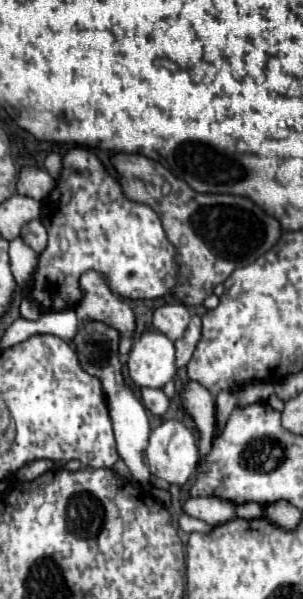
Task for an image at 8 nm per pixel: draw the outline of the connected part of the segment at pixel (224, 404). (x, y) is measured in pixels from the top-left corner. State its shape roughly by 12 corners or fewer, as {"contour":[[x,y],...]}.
{"contour":[[234,392],[216,396],[216,436],[236,408]]}

